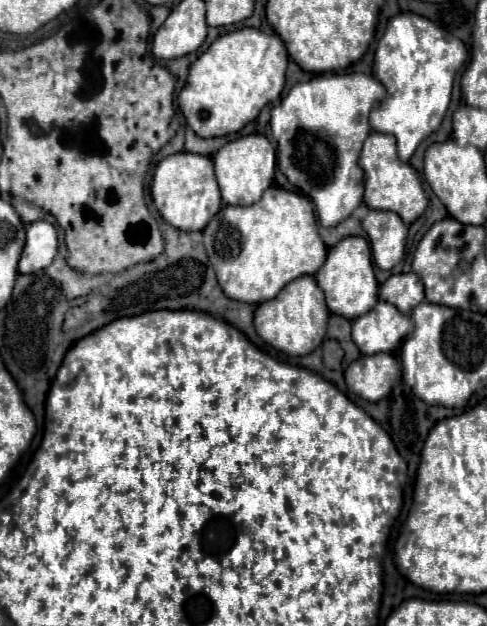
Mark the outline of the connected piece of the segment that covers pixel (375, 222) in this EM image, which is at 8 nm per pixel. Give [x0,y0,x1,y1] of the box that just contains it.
[363,210,407,270]

